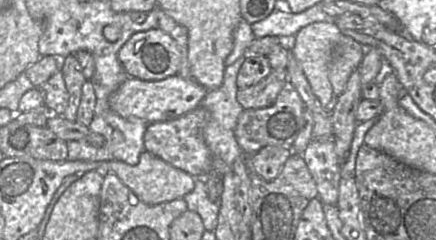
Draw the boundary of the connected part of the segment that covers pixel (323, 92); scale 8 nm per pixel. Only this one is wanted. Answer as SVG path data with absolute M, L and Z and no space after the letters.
M314 22L300 29L290 40L283 41L299 63L314 95L318 98L321 105L330 109L330 111L335 97L329 80L329 63L333 48L342 36L343 34L335 23Z

